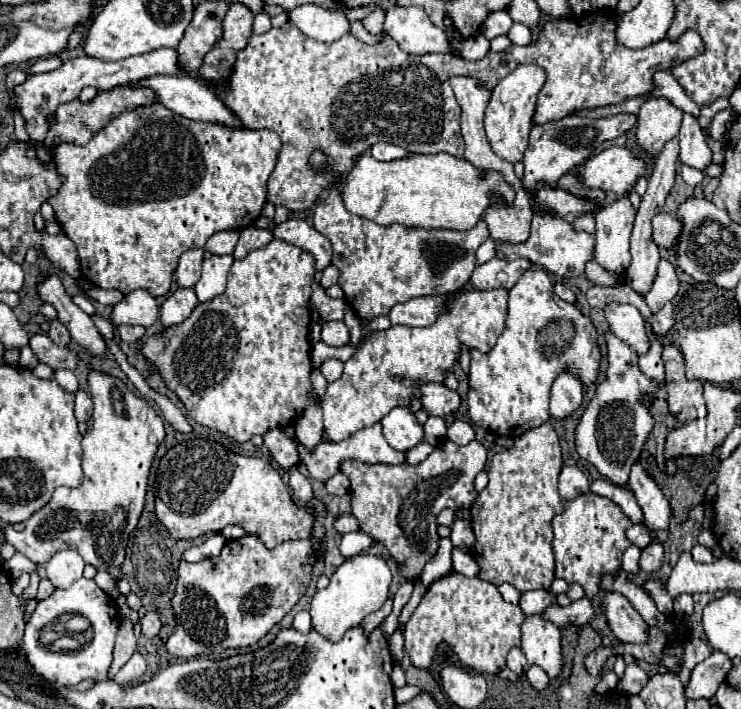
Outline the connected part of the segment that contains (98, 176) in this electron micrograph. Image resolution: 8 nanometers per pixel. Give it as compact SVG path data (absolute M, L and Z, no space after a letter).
M153 103L153 105L145 105L145 107L137 107L133 111L121 113L105 129L101 129L97 135L93 135L93 139L87 145L71 145L71 143L57 145L55 163L57 163L57 171L65 177L65 183L61 185L59 193L49 199L49 203L55 209L55 219L59 221L61 229L77 245L81 273L85 279L89 279L93 285L97 285L101 289L119 289L125 295L135 289L147 289L153 297L163 297L163 295L167 295L167 291L171 287L173 271L177 269L177 261L185 251L201 249L213 233L219 233L225 229L241 231L257 221L257 217L261 215L261 209L267 201L267 179L277 163L279 147L281 147L281 139L271 129L261 129L261 131L253 131L253 129L245 129L245 127L231 129L231 127L223 127L223 125L215 125L215 123L189 121L181 115L175 115L161 103Z

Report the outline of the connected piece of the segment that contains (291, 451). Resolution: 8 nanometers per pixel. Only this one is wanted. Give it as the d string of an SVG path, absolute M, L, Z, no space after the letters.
M275 428L265 433L265 447L271 451L273 459L289 471L289 467L299 465L299 451L297 443L292 441L282 430Z

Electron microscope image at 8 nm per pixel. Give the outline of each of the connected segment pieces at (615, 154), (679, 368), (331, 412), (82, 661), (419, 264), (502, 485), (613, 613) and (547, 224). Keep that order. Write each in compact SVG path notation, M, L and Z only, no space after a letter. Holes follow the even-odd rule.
M609 147L599 155L579 165L579 179L589 189L603 189L615 195L625 195L633 189L639 175L645 173L645 161L625 149Z
M669 343L663 347L663 363L667 381L667 403L671 415L681 423L705 417L707 411L703 401L703 385L701 381L687 381L683 353Z
M491 289L491 291L467 291L457 293L455 299L449 303L449 311L441 315L431 327L417 329L417 327L405 327L405 325L391 325L387 331L375 331L371 337L357 347L357 353L345 363L343 375L327 385L327 391L321 399L323 409L323 439L325 441L343 441L355 431L369 427L377 421L381 421L393 407L407 405L411 397L419 397L417 383L443 383L443 373L451 369L453 361L459 359L459 345L465 343L469 349L477 347L479 351L487 353L493 343L497 343L497 337L505 329L505 315L507 315L507 291L505 289ZM403 375L403 381L397 381L395 377Z
M81 577L79 581L75 581L69 589L55 589L51 597L43 599L37 603L37 609L33 613L33 617L29 619L27 627L25 627L25 635L23 635L23 653L29 661L29 665L33 667L33 671L47 679L53 685L63 685L63 687L75 687L77 683L85 681L85 679L95 679L95 681L105 681L107 673L109 673L109 665L113 661L113 643L115 643L115 633L119 629L119 607L115 603L113 597L109 597L105 591L101 591L93 579L85 579ZM63 613L77 613L83 615L85 619L89 619L91 629L93 629L93 639L89 643L85 643L81 649L75 651L49 651L41 639L39 639L39 631L55 621L59 615Z
M329 189L325 199L313 213L315 229L333 245L333 265L341 271L339 287L345 291L347 303L361 321L387 315L393 305L413 297L447 295L465 285L475 269L475 251L489 237L485 219L469 231L421 229L391 225L381 227L363 217L351 215L341 201L337 189Z
M549 421L519 435L511 449L493 455L489 463L489 483L469 509L475 531L473 557L483 581L493 585L511 583L523 593L531 589L551 589L555 579L551 519L563 511L563 499L557 493L561 467L559 439Z
M607 593L603 599L605 615L611 631L623 643L647 643L649 625L641 619L641 615L633 609L633 605L621 593Z
M535 213L531 221L531 233L525 243L517 245L508 242L495 241L495 251L499 259L514 260L517 257L525 257L535 265L545 267L549 273L561 275L561 277L579 277L585 271L587 261L593 259L595 239L593 235L585 231L575 231L571 223L567 223L563 217L551 215L551 213Z

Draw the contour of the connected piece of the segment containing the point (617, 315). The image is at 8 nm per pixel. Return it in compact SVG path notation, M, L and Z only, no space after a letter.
M609 303L603 307L603 313L609 323L609 329L621 341L625 341L639 355L647 353L649 339L647 339L647 331L645 331L645 319L633 305Z

